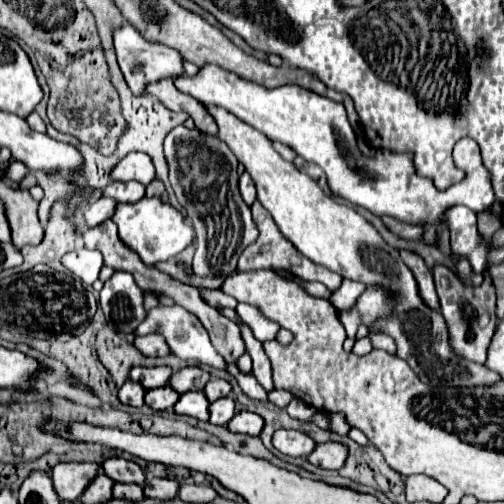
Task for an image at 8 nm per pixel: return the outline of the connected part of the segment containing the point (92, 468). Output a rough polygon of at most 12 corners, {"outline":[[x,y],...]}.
{"outline":[[92,462],[54,466],[60,500],[78,500],[96,478]]}

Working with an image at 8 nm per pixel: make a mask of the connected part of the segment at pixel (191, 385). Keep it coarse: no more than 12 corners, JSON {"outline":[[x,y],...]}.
{"outline":[[198,366],[172,374],[168,384],[178,394],[202,390],[210,374]]}

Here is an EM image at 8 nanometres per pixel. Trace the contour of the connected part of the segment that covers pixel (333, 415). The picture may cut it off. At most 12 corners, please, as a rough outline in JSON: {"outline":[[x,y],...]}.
{"outline":[[326,412],[332,432],[348,434],[350,424],[340,412]]}

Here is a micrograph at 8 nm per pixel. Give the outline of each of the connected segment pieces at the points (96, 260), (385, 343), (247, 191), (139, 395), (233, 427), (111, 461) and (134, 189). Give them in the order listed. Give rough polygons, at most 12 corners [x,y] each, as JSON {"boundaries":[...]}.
{"boundaries":[[[78,248],[62,256],[62,264],[86,284],[98,278],[102,256]],[[370,334],[374,348],[396,354],[396,344],[388,334]],[[248,172],[240,176],[240,192],[248,206],[256,200],[256,186]],[[126,380],[118,392],[120,402],[144,404],[144,388]],[[238,412],[230,432],[258,436],[264,420],[254,412]],[[108,458],[102,464],[114,482],[144,484],[136,462]],[[112,182],[104,196],[116,202],[136,202],[144,196],[140,182]]]}

